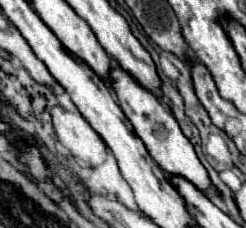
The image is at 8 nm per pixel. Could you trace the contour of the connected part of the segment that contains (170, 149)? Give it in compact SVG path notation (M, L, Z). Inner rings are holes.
M120 67L112 69L110 77L112 77L112 87L114 87L114 93L118 97L118 103L120 103L122 111L126 113L126 117L134 125L136 135L142 139L142 143L146 145L150 157L158 163L158 167L162 171L166 171L168 175L182 175L184 179L190 179L190 183L194 183L194 187L198 187L202 193L208 193L208 191L216 193L216 189L214 189L214 185L212 185L212 181L208 177L208 171L200 163L200 159L198 159L192 143L182 133L182 129L180 129L178 121L174 119L174 115L170 111L166 111L164 105L158 101L158 97L152 95L150 91L146 91L144 87L140 87Z

